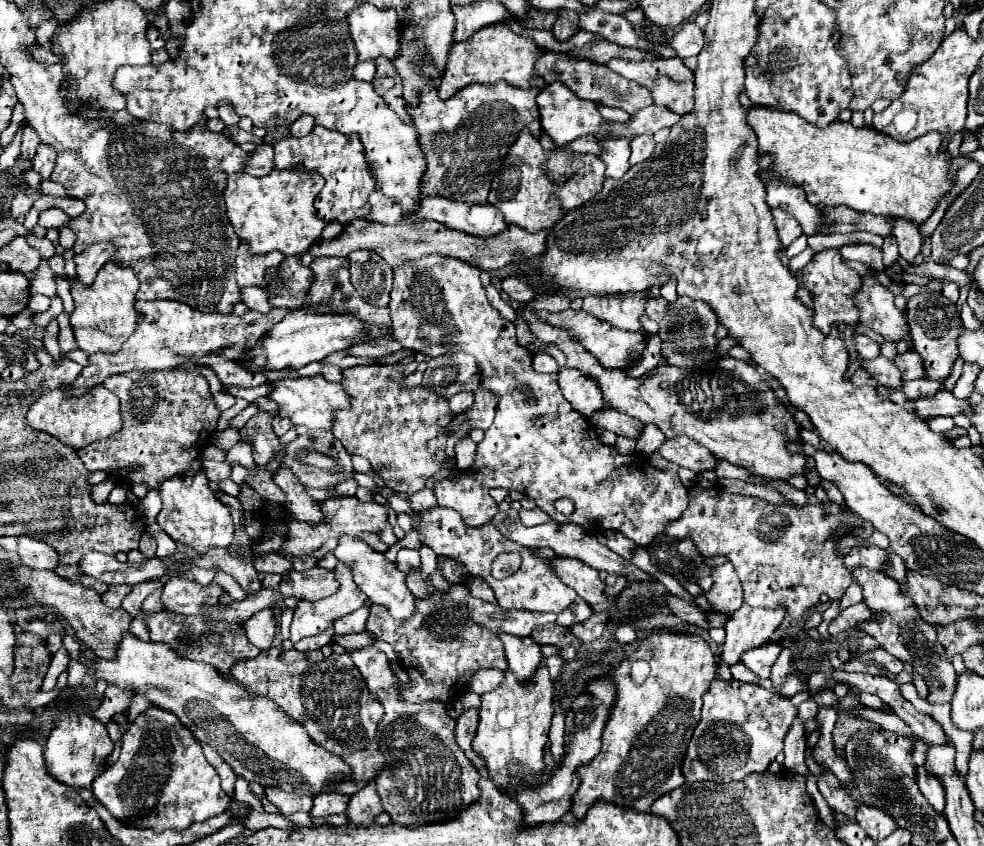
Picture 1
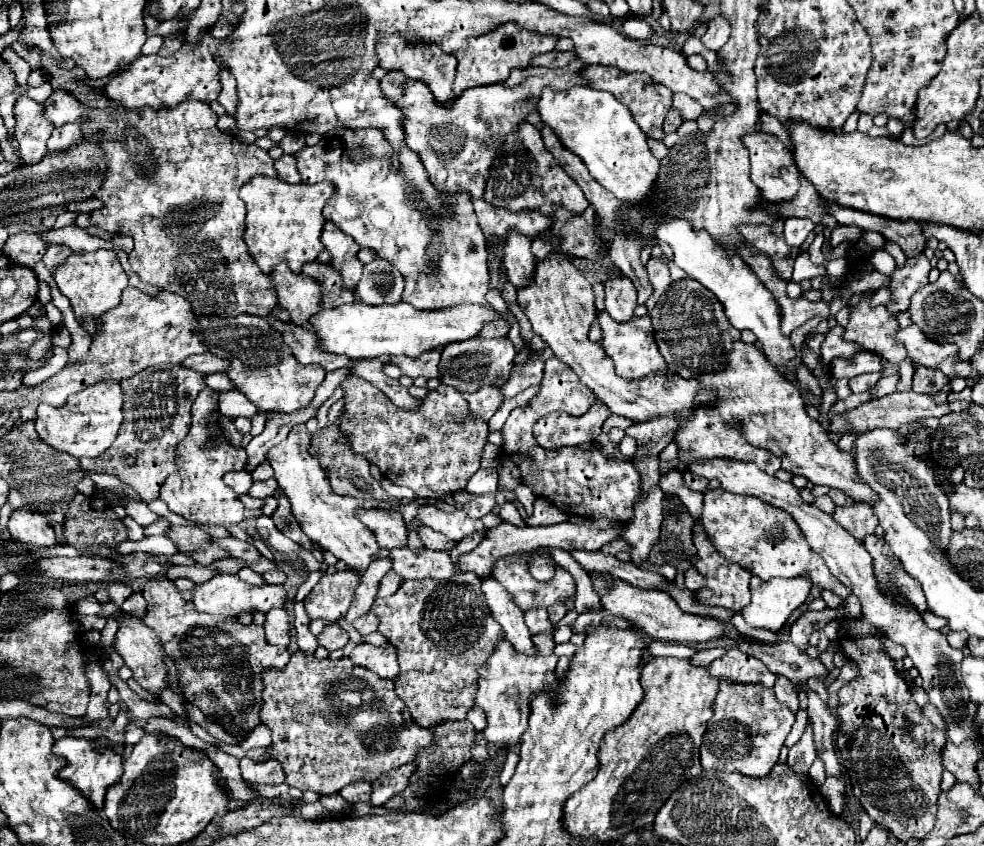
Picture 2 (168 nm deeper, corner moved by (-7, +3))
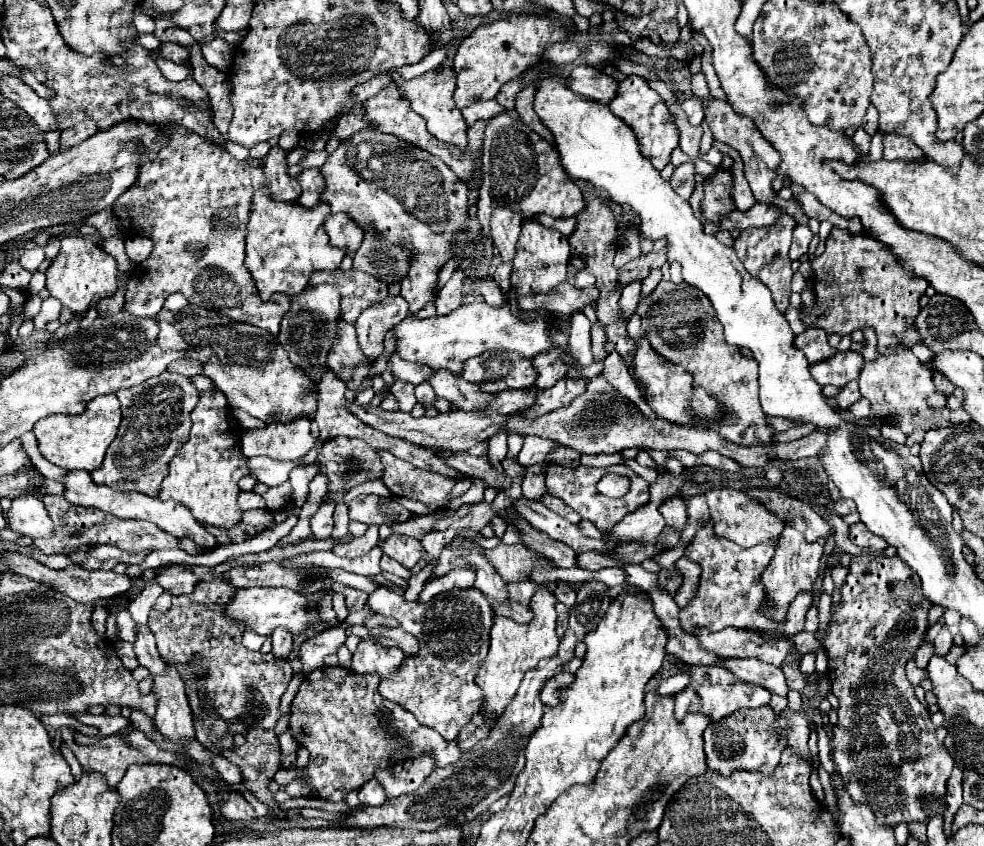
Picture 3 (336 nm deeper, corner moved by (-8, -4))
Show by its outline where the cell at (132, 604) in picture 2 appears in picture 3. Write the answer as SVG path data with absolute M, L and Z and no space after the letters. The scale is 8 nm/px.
M139 627L139 631L137 631L137 641L135 641L133 645L135 645L135 653L137 653L137 659L139 659L139 665L147 667L151 675L165 673L167 665L165 665L165 661L161 659L159 651L157 651L155 637L153 637L153 633L149 631L149 627Z

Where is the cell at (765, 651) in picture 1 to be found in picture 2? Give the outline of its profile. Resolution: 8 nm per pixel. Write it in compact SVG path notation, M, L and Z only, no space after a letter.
M740 648L728 650L726 656L714 660L708 666L708 670L716 678L730 678L730 680L742 682L742 684L760 682L768 688L772 688L774 680L776 680L776 676L768 670L768 666L762 660L744 654Z

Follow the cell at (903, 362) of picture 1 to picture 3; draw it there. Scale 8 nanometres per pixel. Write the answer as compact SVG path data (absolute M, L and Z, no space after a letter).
M933 371L933 381L935 381L935 387L944 393L946 396L949 396L949 393L955 391L955 385L951 385L939 371Z

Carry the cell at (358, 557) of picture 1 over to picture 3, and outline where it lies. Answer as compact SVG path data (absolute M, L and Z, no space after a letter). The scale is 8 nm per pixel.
M299 417L299 421L291 423L271 421L265 429L245 429L241 437L241 453L243 457L265 455L279 461L299 459L315 445L309 425L309 417Z

